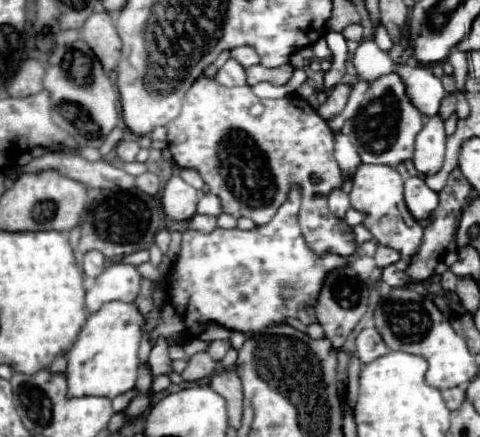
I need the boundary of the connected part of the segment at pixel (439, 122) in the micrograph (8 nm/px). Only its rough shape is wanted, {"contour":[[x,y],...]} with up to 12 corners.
{"contour":[[429,117],[415,141],[413,163],[433,175],[445,157],[445,119]]}

